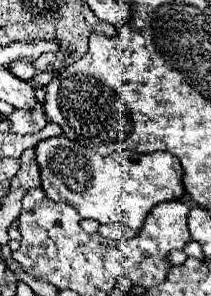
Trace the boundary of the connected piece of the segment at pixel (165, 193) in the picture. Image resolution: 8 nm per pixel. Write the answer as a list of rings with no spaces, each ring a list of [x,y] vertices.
[[[50,137],[36,145],[36,161],[42,171],[42,189],[50,199],[72,205],[80,217],[96,219],[102,225],[124,223],[138,231],[146,215],[164,201],[182,199],[182,165],[166,151],[136,153],[130,149],[116,151],[108,157],[96,155],[68,137]]]

